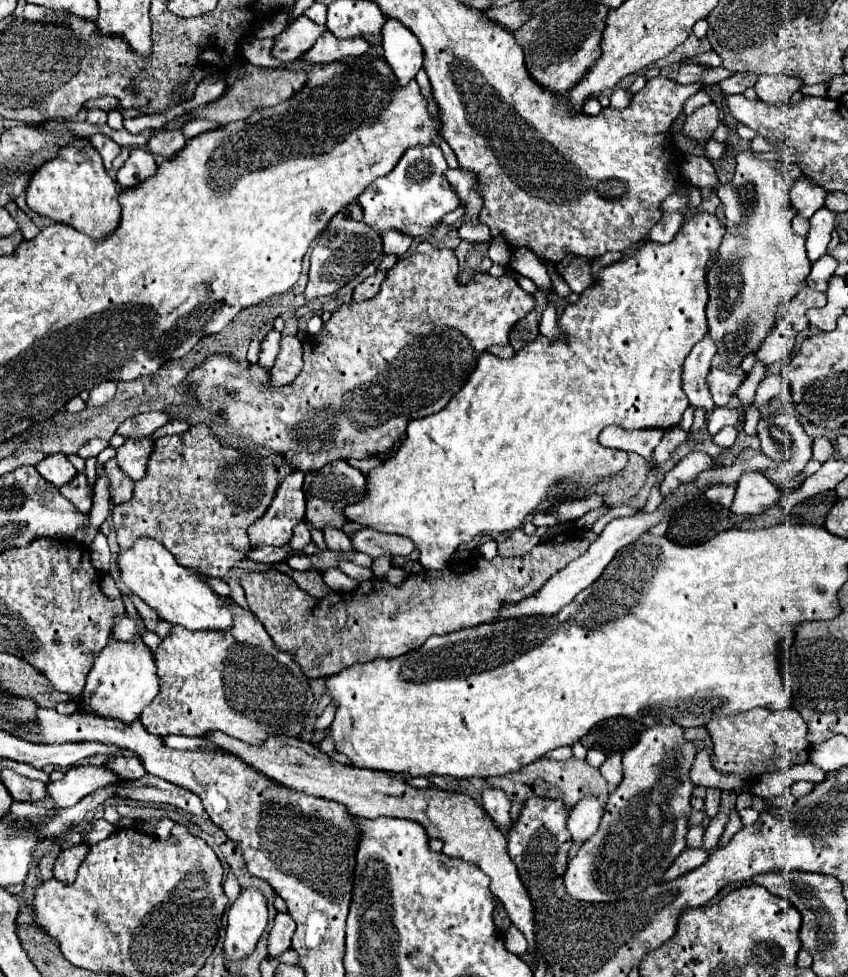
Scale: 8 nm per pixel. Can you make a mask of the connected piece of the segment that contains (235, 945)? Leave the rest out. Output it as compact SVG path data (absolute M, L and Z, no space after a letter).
M245 888L229 910L225 954L231 960L253 952L269 922L267 898L257 888Z

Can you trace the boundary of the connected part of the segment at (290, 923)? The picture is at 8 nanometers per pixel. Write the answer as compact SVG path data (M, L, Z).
M277 914L275 924L269 932L269 956L281 956L285 950L291 948L291 938L295 934L295 920L289 914Z

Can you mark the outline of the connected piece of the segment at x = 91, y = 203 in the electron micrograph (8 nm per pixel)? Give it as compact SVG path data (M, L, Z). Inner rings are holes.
M75 138L71 146L61 148L55 160L47 160L27 186L27 204L33 212L49 216L55 222L71 224L75 230L87 236L107 236L111 234L121 218L121 206L117 202L115 180L103 168L103 158L95 152L89 138Z

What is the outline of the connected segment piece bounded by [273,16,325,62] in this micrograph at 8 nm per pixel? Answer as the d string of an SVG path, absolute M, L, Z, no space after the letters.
M299 16L289 28L285 28L275 38L273 56L283 62L291 62L291 60L303 56L317 42L317 38L323 32L325 32L325 26L315 24L307 16Z

